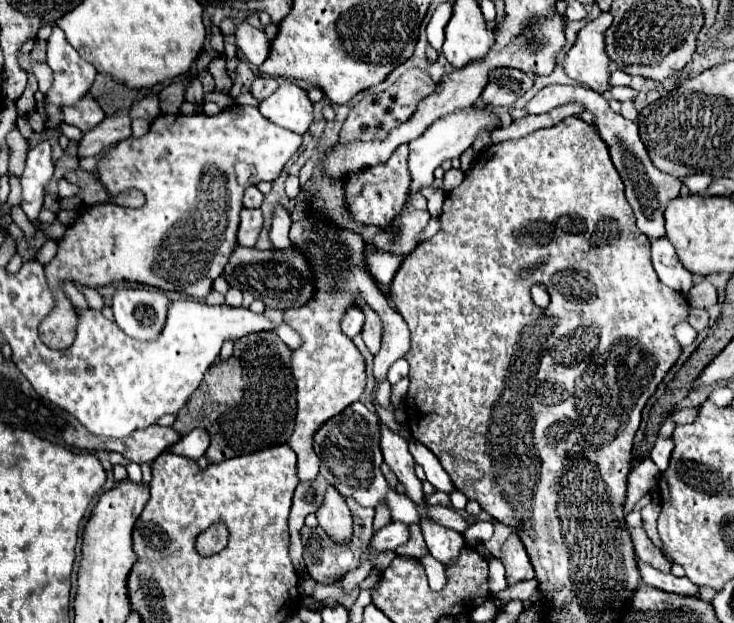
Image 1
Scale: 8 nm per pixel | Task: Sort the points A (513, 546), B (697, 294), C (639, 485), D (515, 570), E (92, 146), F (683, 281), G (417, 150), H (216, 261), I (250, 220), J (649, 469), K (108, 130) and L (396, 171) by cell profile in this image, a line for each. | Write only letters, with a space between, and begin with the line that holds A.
A D
B
C J
E K
F
G
H
I
L

